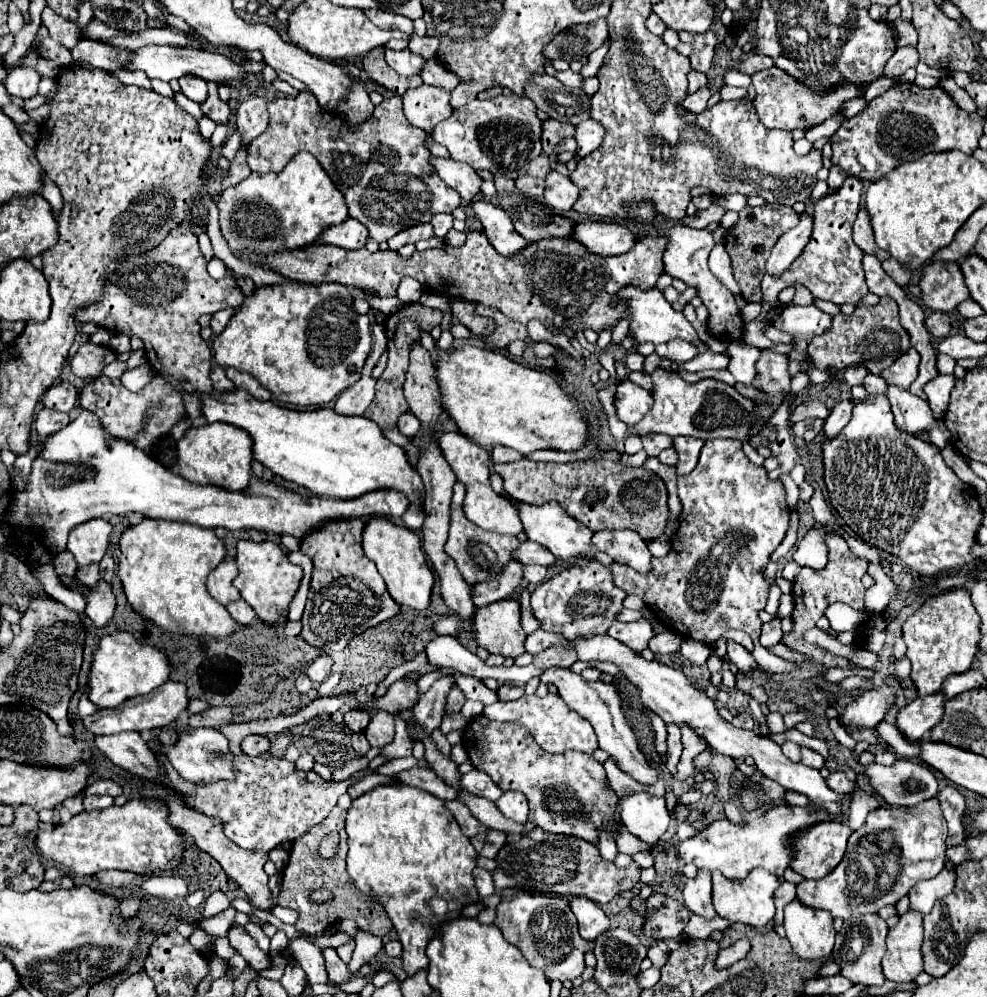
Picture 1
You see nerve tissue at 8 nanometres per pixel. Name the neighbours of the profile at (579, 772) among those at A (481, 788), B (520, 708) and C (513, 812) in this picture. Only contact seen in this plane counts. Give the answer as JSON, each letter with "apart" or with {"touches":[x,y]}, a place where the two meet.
{"A":{"touches":[490,777]},"B":{"touches":[534,738]},"C":{"touches":[526,799]}}

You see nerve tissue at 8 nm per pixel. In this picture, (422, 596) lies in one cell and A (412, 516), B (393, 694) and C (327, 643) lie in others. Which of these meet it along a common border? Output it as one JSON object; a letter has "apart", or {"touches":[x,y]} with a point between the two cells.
{"A":{"touches":[409,528]},"B":"apart","C":{"touches":[376,567]}}

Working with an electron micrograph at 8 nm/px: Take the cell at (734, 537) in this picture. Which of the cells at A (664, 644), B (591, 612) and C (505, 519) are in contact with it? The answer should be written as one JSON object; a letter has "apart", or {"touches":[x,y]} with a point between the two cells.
{"A":{"touches":[674,631]},"B":{"touches":[615,583]},"C":"apart"}

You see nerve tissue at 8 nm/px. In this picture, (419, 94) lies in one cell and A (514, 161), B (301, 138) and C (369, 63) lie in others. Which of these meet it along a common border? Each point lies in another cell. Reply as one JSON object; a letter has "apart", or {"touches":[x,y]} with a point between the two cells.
{"A":{"touches":[442,119]},"B":{"touches":[408,119]},"C":{"touches":[411,87]}}

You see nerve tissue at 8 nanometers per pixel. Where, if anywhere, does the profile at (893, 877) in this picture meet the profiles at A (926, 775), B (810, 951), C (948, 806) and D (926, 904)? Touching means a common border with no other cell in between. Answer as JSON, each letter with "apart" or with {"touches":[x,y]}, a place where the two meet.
{"A":{"touches":[918,803]},"B":{"touches":[815,908]},"C":{"touches":[945,821]},"D":{"touches":[924,880]}}

